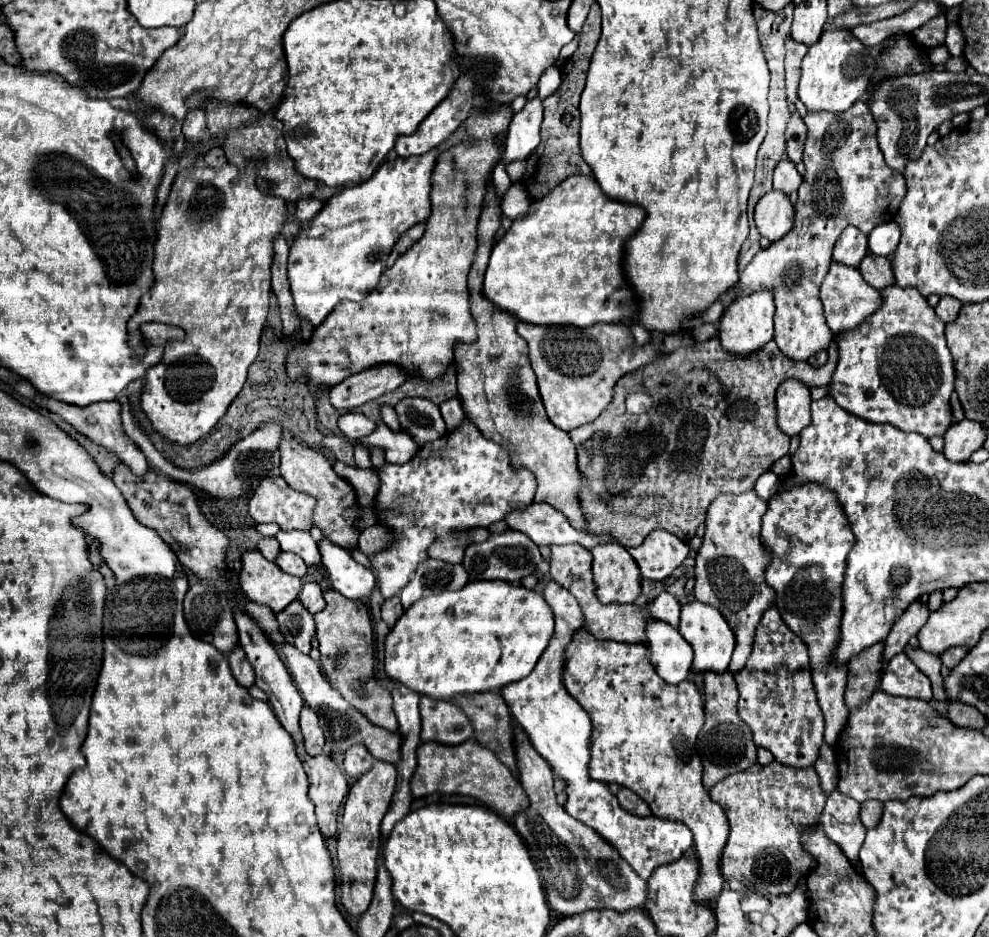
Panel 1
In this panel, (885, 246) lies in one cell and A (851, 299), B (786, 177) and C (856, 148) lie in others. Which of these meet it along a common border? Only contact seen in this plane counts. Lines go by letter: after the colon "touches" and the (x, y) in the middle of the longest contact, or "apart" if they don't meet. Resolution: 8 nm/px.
A: apart
B: apart
C: touches (880, 224)

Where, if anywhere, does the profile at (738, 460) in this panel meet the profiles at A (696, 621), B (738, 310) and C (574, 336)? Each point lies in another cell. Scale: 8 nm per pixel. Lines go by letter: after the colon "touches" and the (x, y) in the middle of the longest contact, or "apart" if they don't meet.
A: apart
B: touches (740, 356)
C: touches (613, 391)

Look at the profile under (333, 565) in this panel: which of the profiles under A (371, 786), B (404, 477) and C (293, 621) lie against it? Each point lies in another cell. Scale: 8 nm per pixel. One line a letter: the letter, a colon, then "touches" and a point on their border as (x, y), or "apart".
A: apart
B: touches (376, 576)
C: apart

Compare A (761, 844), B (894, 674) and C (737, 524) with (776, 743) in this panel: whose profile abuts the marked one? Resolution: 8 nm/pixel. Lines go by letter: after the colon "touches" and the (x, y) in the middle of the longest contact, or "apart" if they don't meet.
A: touches (792, 765)
B: apart
C: touches (753, 640)

